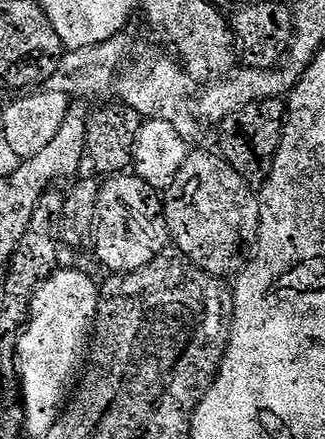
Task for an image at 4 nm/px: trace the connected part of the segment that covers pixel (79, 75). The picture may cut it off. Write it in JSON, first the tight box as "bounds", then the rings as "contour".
{"bounds":[43,33,204,145],"contour":[[[120,33],[101,45],[66,52],[59,61],[57,73],[43,84],[44,90],[68,97],[97,97],[115,92],[121,82],[118,100],[122,104],[133,108],[144,120],[167,121],[188,145],[202,144],[199,142],[203,139],[204,128],[196,109],[198,80],[172,58],[136,65],[133,43],[126,35]]]}

